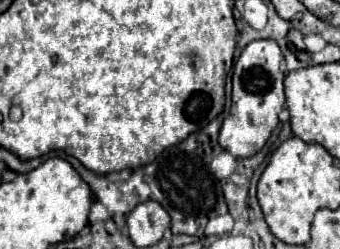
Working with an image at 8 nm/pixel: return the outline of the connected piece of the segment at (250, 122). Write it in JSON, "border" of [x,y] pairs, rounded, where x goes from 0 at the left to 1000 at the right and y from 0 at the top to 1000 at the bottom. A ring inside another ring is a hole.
{"border":[[[765,157],[724,181],[688,261],[682,301],[682,430],[659,478],[641,574],[676,622],[724,639],[759,614],[800,526],[818,510],[818,454],[835,438],[835,293],[824,277],[835,229],[812,165]]]}

